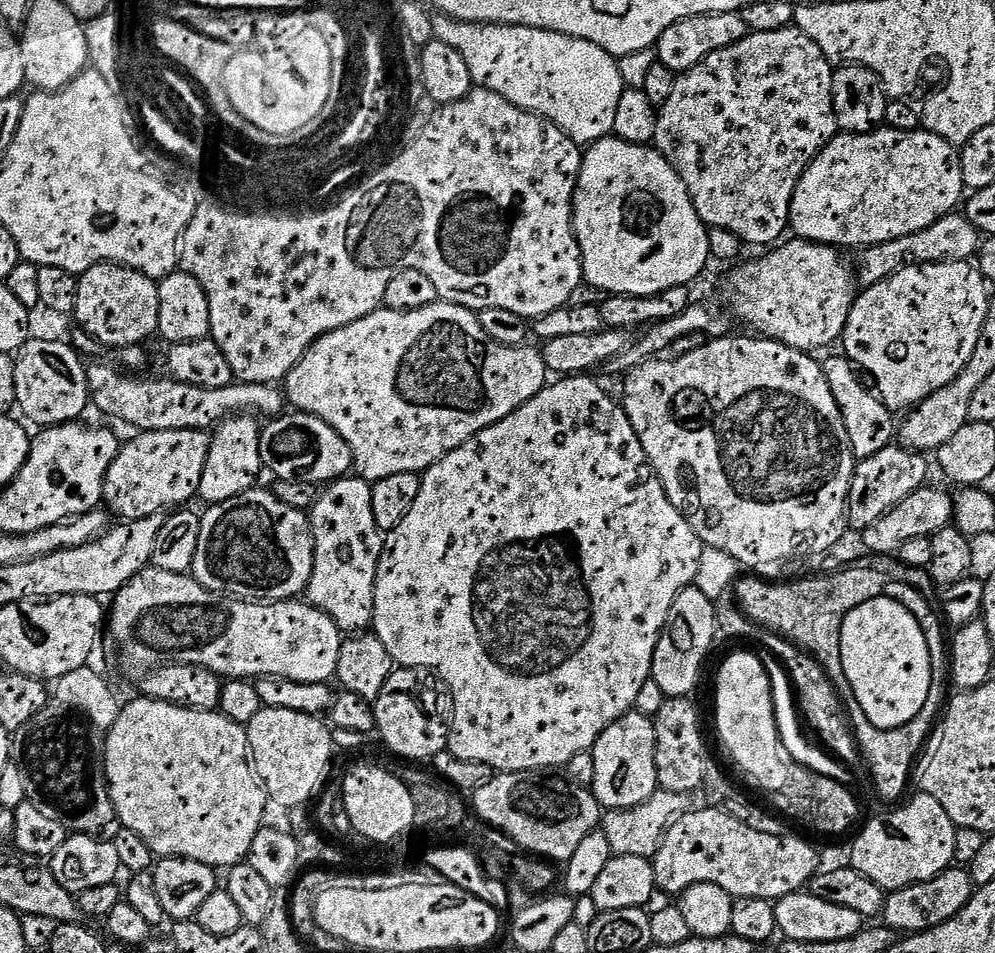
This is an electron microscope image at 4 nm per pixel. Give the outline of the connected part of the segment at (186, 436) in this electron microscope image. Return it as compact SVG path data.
M199 428L186 430L158 430L140 432L132 441L121 443L120 452L114 458L110 470L104 479L104 499L107 511L121 521L141 520L150 514L165 510L176 510L187 500L196 500L202 482L202 470L206 470L206 454L210 450L211 435Z

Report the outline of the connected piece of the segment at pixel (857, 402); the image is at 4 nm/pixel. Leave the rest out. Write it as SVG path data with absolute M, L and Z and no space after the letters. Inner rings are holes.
M837 354L837 356L830 357L828 361L825 359L822 367L826 382L834 394L834 402L838 402L842 422L846 426L848 447L852 449L852 454L857 461L870 458L870 454L878 454L878 450L889 447L894 440L893 409L885 406L880 401L879 395L867 383L864 385L860 381L861 373L857 371L847 356Z

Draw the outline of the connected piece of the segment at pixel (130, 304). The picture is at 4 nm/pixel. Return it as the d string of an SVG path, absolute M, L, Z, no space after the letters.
M95 264L83 272L79 281L74 320L97 345L109 344L113 350L119 350L132 344L143 345L144 340L159 333L157 281L123 264Z

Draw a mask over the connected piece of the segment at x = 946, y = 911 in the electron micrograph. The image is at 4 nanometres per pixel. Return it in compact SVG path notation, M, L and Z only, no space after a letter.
M953 866L933 880L888 892L882 913L883 923L896 934L927 932L929 928L937 928L947 920L953 920L972 901L973 891L971 871L967 867Z

